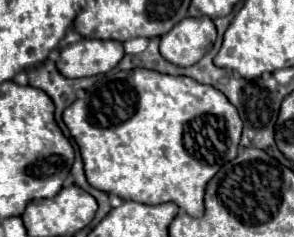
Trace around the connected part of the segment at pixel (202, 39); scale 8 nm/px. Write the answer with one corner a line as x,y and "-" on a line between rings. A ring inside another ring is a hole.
186,17
162,35
160,53
178,67
198,63
216,41
216,25
210,17

